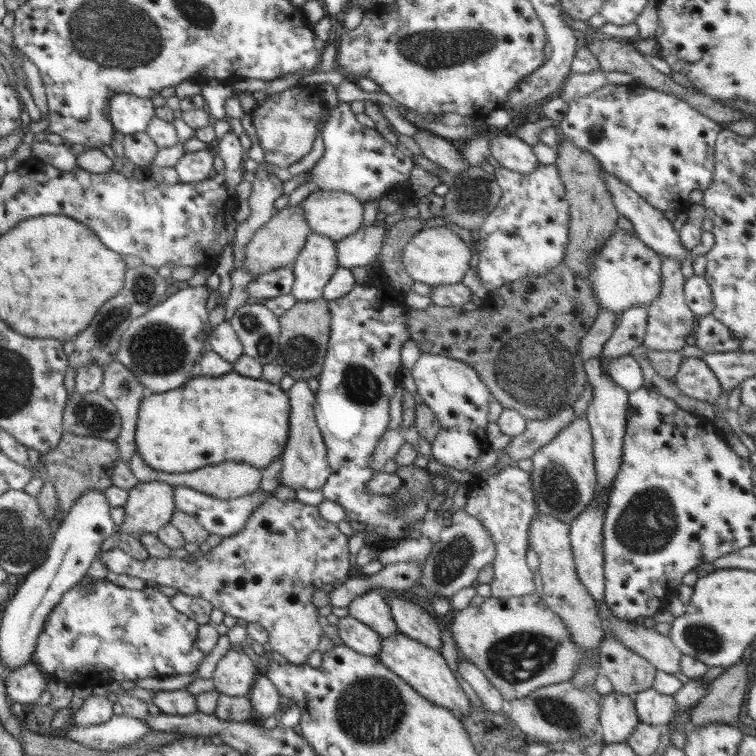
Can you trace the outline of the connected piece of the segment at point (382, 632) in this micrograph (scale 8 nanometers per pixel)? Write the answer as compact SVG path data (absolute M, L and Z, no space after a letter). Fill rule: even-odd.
M368 591L362 596L356 596L348 606L352 618L367 624L381 637L389 637L400 633L392 615L385 594L378 591Z

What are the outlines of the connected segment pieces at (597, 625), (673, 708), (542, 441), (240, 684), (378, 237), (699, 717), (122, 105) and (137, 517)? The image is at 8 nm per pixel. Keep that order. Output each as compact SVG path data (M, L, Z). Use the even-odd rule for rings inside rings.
M538 512L531 522L529 547L539 558L539 571L543 582L543 592L540 595L544 603L564 621L571 639L576 644L587 650L595 650L606 634L602 621L598 618L598 608L596 608L594 598L590 596L576 574L569 526L554 516Z
M653 688L632 694L639 720L660 727L669 724L677 714L677 704L673 696L662 694Z
M568 405L550 418L527 420L526 428L520 434L511 437L510 443L501 450L506 452L512 463L526 458L531 459L539 448L548 444L574 419L574 411Z
M229 649L218 661L212 680L219 694L247 696L259 670L243 650Z
M374 221L371 225L360 227L354 234L336 240L338 266L350 270L354 267L371 266L377 256L380 258L383 238L386 234L385 224Z
M738 662L724 668L720 675L708 685L706 696L701 698L691 710L691 721L694 726L709 722L729 724L742 728L738 714L742 710L744 692L748 684L747 663Z
M116 94L110 99L109 120L115 131L123 135L145 132L155 117L150 98L133 94Z
M138 483L128 491L126 515L118 528L132 537L138 537L140 533L158 533L177 511L174 498L174 486L168 483Z

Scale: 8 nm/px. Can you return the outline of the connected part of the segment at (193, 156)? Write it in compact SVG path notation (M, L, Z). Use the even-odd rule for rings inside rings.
M203 149L196 152L185 152L174 168L179 179L185 183L200 182L214 173L213 162L216 155Z

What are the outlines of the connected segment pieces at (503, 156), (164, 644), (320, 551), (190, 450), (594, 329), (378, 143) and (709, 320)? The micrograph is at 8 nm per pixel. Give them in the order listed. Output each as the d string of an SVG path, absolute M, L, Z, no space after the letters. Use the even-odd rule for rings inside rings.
M515 135L496 136L491 141L492 155L502 167L528 174L539 164L532 147Z
M106 578L98 579L87 587L74 585L62 595L62 600L54 606L44 623L33 659L49 678L64 681L70 686L86 686L88 689L105 681L131 680L136 683L152 676L196 674L206 655L197 646L198 627L194 620L177 612L172 607L170 597L156 587L147 585L142 590L136 590L112 584Z
M272 497L250 514L240 532L224 538L214 548L206 548L204 556L195 561L175 557L134 560L117 547L100 554L99 561L116 574L135 576L146 582L154 580L162 586L176 588L182 594L204 598L224 615L260 624L268 631L269 643L274 652L278 652L292 664L304 664L310 654L316 651L324 636L319 623L318 608L312 604L312 593L322 589L324 584L338 582L346 577L351 567L350 555L349 537L340 532L336 523L321 518L316 506L308 506L297 500L282 502Z
M246 353L233 364L233 371L222 376L200 375L178 388L149 393L141 400L135 432L136 453L158 472L181 474L193 472L225 460L244 462L256 469L266 469L281 456L289 437L289 396L279 384L261 379L263 364Z
M600 308L596 320L592 323L590 330L581 338L579 342L579 353L582 360L600 356L606 341L614 332L618 324L619 314L610 312L605 308Z
M349 103L337 104L329 112L329 117L322 132L324 154L311 169L297 177L302 184L315 182L317 191L349 192L362 202L378 200L390 191L398 191L402 203L415 197L408 186L415 165L413 159L386 141L376 129L359 124Z
M712 314L698 317L693 336L696 339L696 346L706 353L732 352L741 348L737 336Z

